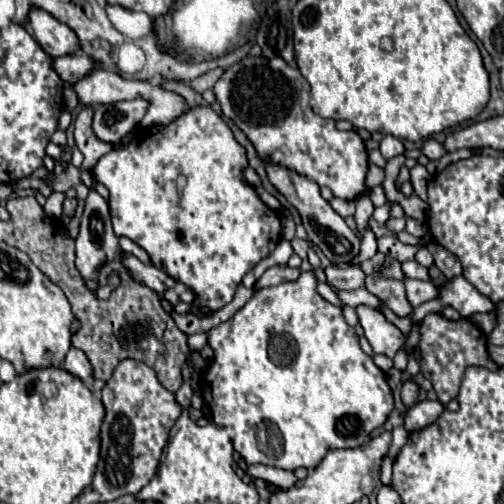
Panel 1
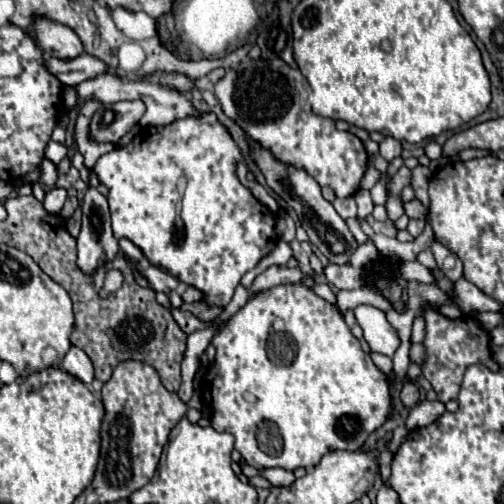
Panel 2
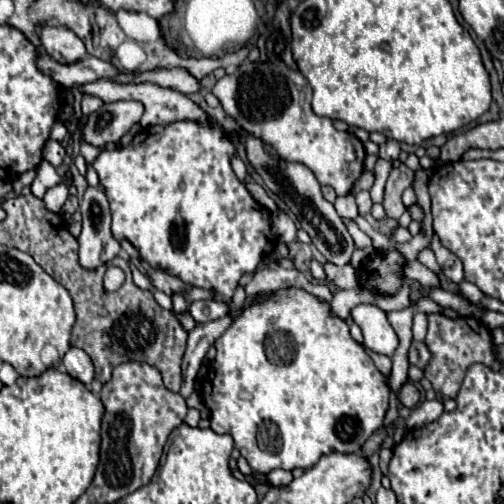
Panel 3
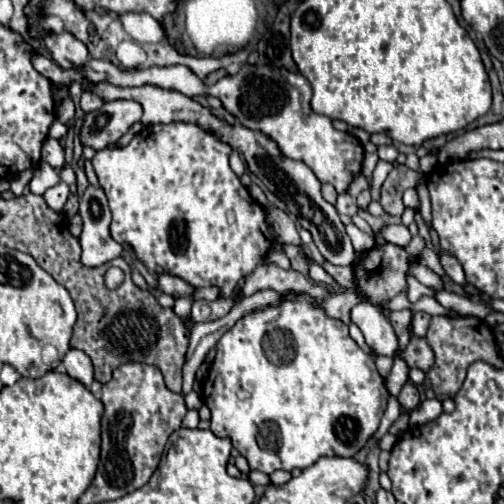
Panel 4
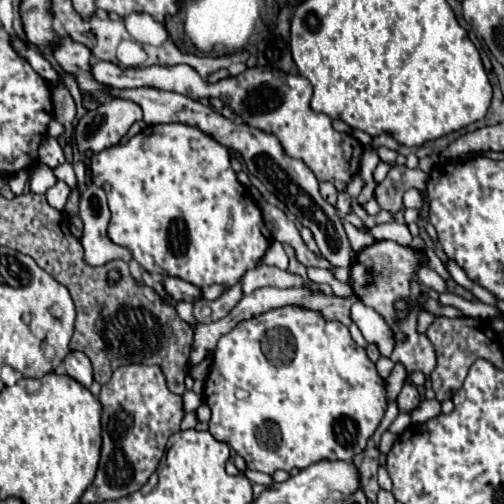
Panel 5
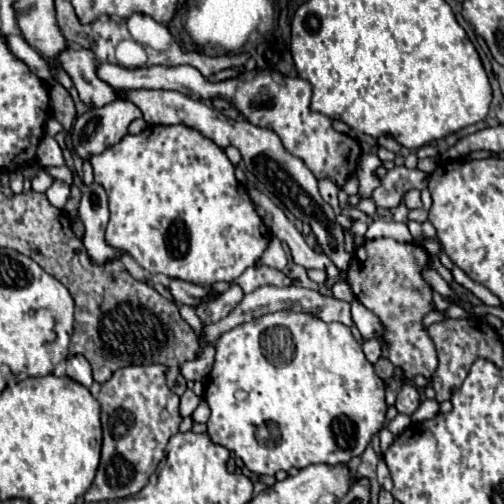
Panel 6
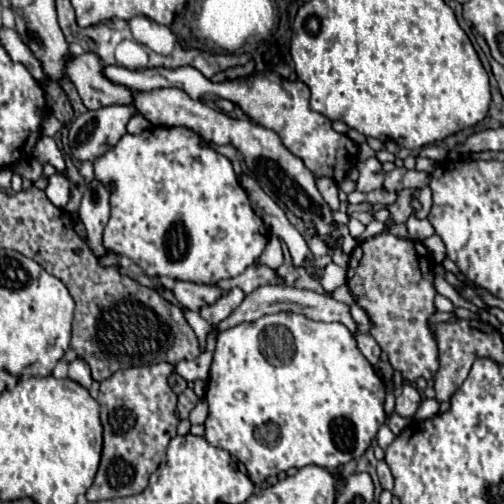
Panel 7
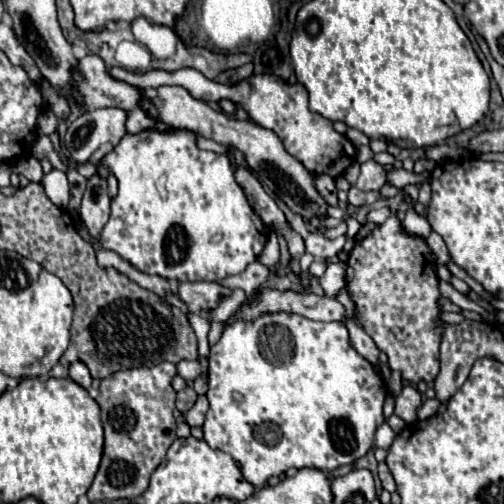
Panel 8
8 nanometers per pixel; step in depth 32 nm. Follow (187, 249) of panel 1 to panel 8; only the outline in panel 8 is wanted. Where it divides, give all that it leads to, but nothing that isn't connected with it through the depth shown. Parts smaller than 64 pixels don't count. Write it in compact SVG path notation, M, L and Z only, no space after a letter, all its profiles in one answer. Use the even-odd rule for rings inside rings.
M150 128L140 134L126 134L120 144L96 164L96 174L104 180L112 174L118 180L118 194L112 198L112 214L102 230L100 244L124 260L130 260L144 274L178 282L220 282L226 276L244 272L250 262L258 260L268 240L266 234L260 232L266 230L264 222L254 214L244 190L236 184L228 156L200 150L194 132L178 128L160 132Z

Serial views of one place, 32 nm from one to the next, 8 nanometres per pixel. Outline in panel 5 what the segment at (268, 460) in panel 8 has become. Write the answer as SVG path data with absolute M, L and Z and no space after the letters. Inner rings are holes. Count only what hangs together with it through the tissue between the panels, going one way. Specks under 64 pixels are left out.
M302 306L268 310L250 320L242 320L224 334L218 340L204 386L204 402L212 410L212 436L228 442L246 460L250 470L266 474L306 468L318 460L352 460L376 432L388 404L384 380L378 376L374 362L368 360L366 350L350 338L348 328L336 320L324 320L320 312Z

